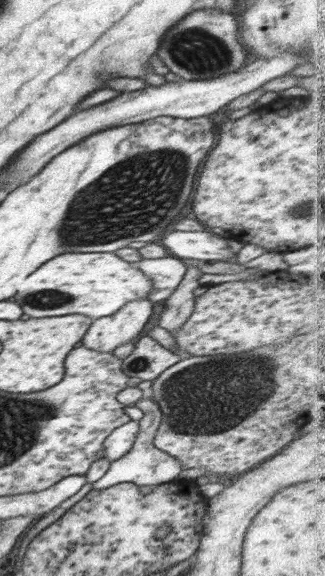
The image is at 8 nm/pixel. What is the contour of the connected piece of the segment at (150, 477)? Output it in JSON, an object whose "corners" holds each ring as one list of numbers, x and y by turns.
{"corners":[[150,390,144,392,142,398,137,400,134,406,140,408,143,412,143,417,139,421,139,431,136,440,127,454,124,454,118,460,112,461,106,474,100,480,92,483,93,489,102,490,124,482,134,483,143,489,149,489,154,485,176,480,176,476,183,470,183,466,176,457,170,456,168,453,154,447,153,440,163,420,163,414,158,404,151,398]]}

